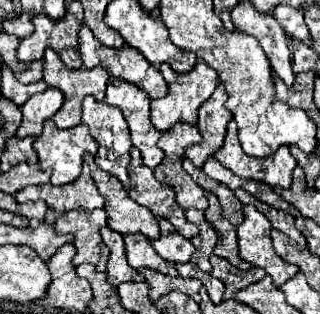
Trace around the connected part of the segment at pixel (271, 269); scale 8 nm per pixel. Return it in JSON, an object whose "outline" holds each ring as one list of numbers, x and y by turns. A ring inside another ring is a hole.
{"outline":[[245,205,243,215,245,215,243,223,237,227,239,257,255,267,265,269,267,275,273,277,275,287,281,287,287,279,291,279,299,271,299,267,285,263,275,253,269,237,271,223,263,213,259,213,251,205]]}

